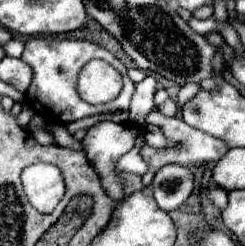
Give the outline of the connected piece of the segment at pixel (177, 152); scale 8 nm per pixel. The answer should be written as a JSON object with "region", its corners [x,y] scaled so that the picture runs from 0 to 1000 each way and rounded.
{"region":[[[620,447],[620,455],[596,472],[596,496],[653,512],[661,545],[678,553],[686,577],[702,577],[702,593],[686,593],[686,602],[612,602],[612,593],[596,593],[596,602],[580,602],[571,626],[580,626],[580,642],[588,642],[588,650],[604,659],[604,675],[612,675],[612,691],[580,715],[588,756],[612,756],[629,707],[637,707],[661,675],[678,675],[678,667],[800,675],[800,667],[824,667],[824,659],[882,659],[890,642],[906,642],[906,634],[931,618],[931,602],[922,602],[922,585],[914,585],[906,569],[890,569],[890,561],[873,561],[873,553],[849,553],[849,545],[833,545],[833,537],[767,512],[767,504],[759,504],[751,488],[735,488],[735,480],[686,480],[686,472],[669,472],[661,455]]]}

